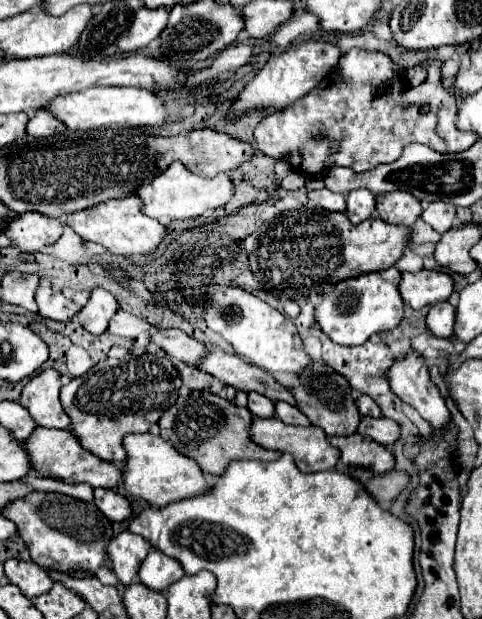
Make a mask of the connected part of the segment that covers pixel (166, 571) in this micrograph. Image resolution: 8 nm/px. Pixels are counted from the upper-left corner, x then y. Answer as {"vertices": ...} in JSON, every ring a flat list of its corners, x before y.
{"vertices":[[155,548,147,554,145,562,139,568,139,580,141,584,153,588,153,590,167,590,167,586,171,586,173,582,177,582,179,578,183,578,185,572,181,568,181,564,177,564,175,558,167,558,167,554,157,552]]}

